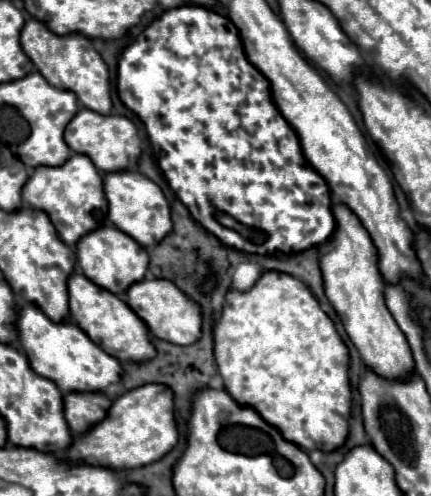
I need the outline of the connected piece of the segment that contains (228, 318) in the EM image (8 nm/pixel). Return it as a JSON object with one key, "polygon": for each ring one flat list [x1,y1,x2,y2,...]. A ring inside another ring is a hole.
{"polygon":[[265,271,249,291,229,287,223,309,213,323,213,351,227,393,239,405,251,405,269,425,277,427,287,441,305,451,333,451,343,445,351,413,351,389,347,377,349,351,335,331,333,321,319,307,319,301,297,277]]}

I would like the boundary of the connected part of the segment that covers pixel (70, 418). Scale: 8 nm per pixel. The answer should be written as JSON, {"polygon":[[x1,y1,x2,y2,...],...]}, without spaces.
{"polygon":[[75,391,63,397,65,419,73,435,83,435,93,423,99,423,107,409,111,407,111,399,97,391]]}

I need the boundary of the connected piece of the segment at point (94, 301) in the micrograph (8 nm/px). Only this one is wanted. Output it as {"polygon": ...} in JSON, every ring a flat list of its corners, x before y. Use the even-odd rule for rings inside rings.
{"polygon":[[73,273,67,281,69,289,69,311,73,321,89,335,93,343,97,343,103,351,109,355,121,359,121,361,141,361,151,359,155,347,151,345,147,337,147,327,137,319,137,315,129,309,125,301,121,301,111,291,105,291,97,287,93,281,85,279,81,273]]}

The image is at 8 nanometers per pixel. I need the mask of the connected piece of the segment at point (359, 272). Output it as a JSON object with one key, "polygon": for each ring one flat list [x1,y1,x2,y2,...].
{"polygon":[[337,203,331,207,331,211,337,221,335,233,331,237,331,251,325,251,319,257,325,295,337,311,365,365,373,367,373,371,377,371,379,375,397,379,397,375,405,375,405,371,413,367,413,355,409,355,409,343,405,343,405,335,401,335,401,329,385,307,385,283,381,273,377,271,377,251,373,251,369,233,365,231,365,227,361,227,361,221,349,211,349,207]]}

